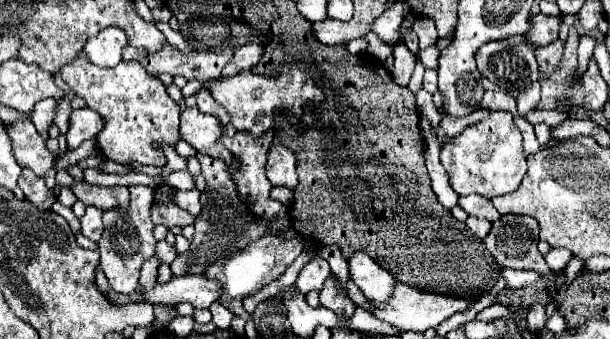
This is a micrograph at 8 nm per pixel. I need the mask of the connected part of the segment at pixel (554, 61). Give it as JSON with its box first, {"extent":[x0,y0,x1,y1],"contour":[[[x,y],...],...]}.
{"extent":[535,40,563,76],"contour":[[[555,40],[551,42],[551,46],[536,47],[535,56],[539,64],[541,76],[551,76],[555,72],[555,68],[561,62],[563,56],[563,42]]]}

